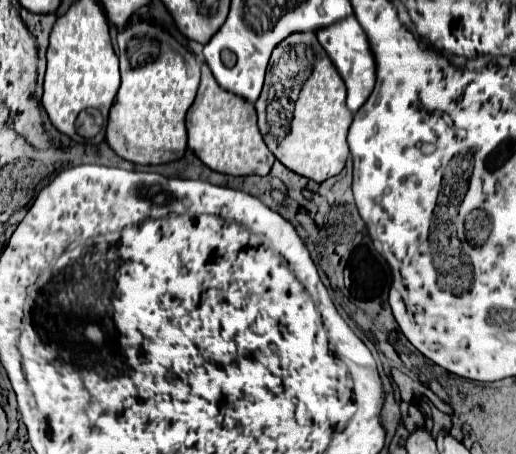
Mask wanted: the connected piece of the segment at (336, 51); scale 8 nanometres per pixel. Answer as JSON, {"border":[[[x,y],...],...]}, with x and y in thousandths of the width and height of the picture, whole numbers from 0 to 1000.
{"border":[[[672,35],[634,62],[618,62],[614,88],[630,106],[630,115],[638,119],[638,128],[649,141],[649,150],[657,154],[661,172],[669,176],[672,238],[680,247],[692,247],[703,233],[703,225],[715,216],[715,207],[727,189],[727,132],[719,123],[719,106],[711,97],[711,79],[707,79],[700,53],[688,44],[688,35]]]}

